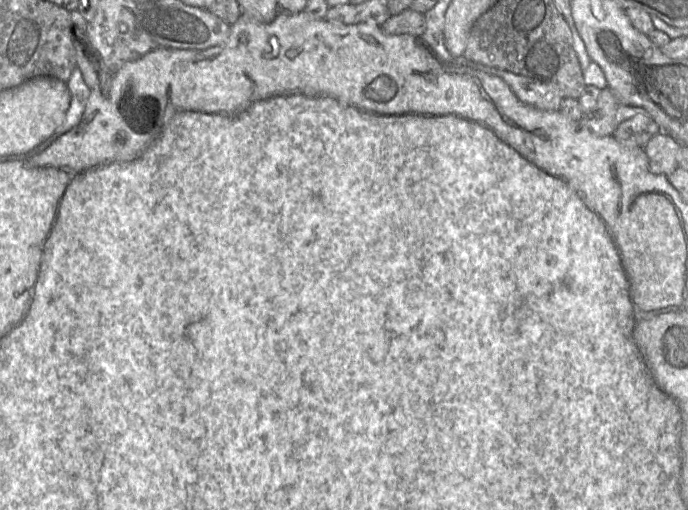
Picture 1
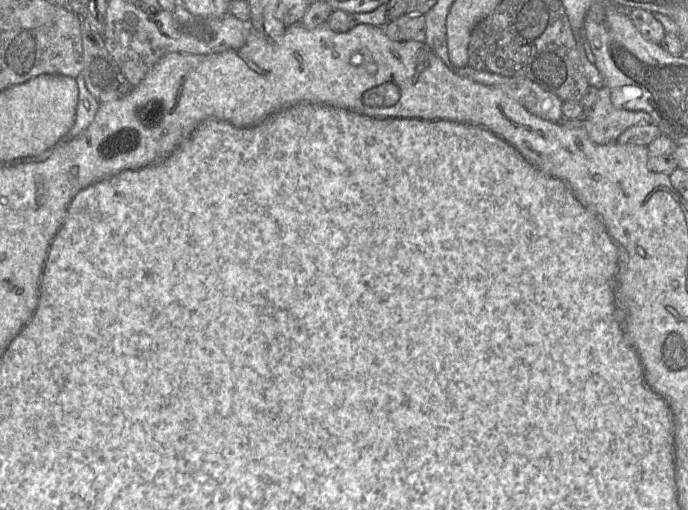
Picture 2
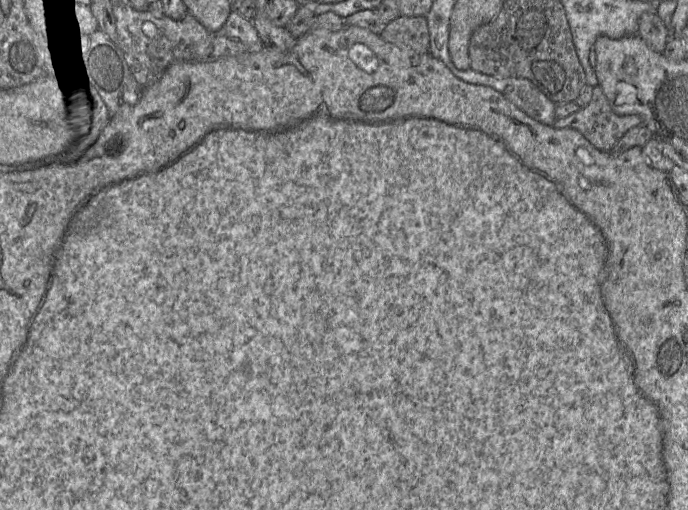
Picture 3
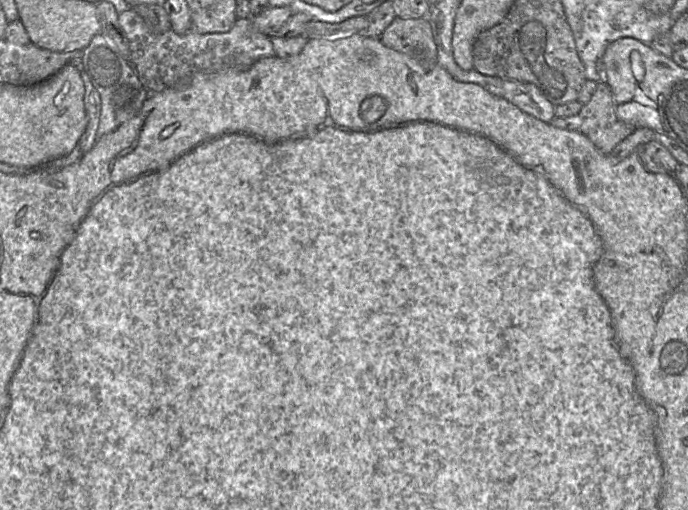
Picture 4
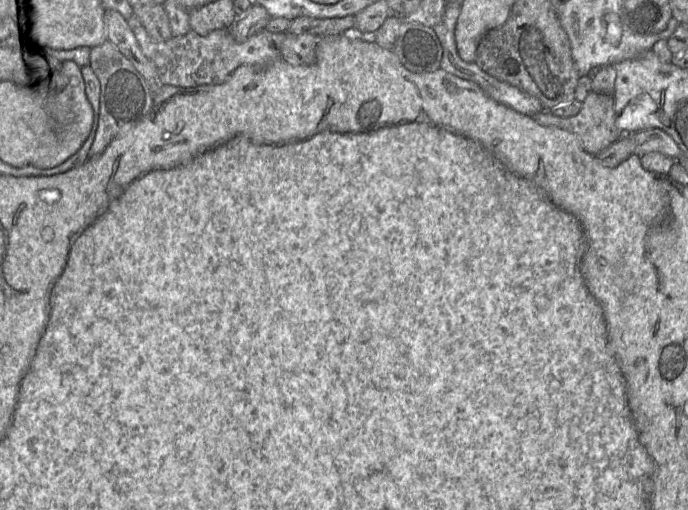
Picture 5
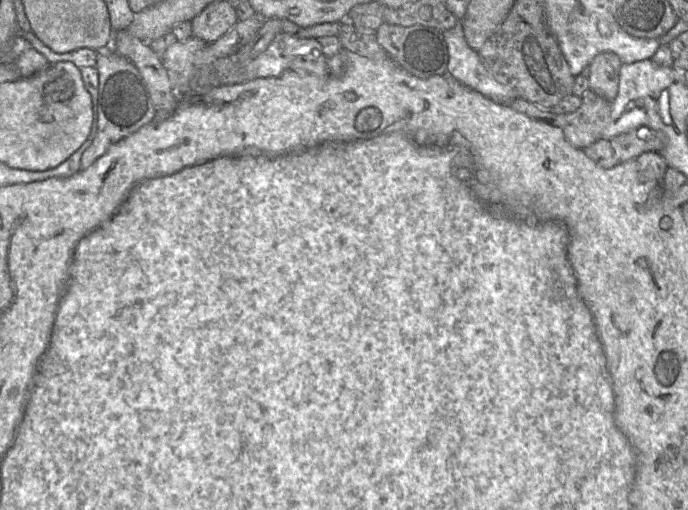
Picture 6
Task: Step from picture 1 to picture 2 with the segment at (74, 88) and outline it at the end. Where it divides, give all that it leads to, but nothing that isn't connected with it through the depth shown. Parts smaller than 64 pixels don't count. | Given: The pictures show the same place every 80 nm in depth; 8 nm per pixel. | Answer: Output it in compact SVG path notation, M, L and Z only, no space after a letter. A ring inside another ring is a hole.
M79 74L75 79L78 86L75 121L68 133L60 139L63 142L73 139L85 130L94 120L99 108L99 102L87 89L83 75Z

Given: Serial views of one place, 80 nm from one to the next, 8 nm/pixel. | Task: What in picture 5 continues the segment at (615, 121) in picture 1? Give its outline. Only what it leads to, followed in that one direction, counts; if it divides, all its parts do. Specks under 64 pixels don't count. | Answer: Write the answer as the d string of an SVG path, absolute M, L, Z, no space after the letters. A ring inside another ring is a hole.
M590 91L586 99L582 102L580 111L574 116L560 117L554 115L549 110L542 110L532 117L541 125L555 126L575 134L584 150L591 155L602 151L623 135L615 124L613 96L595 91Z

